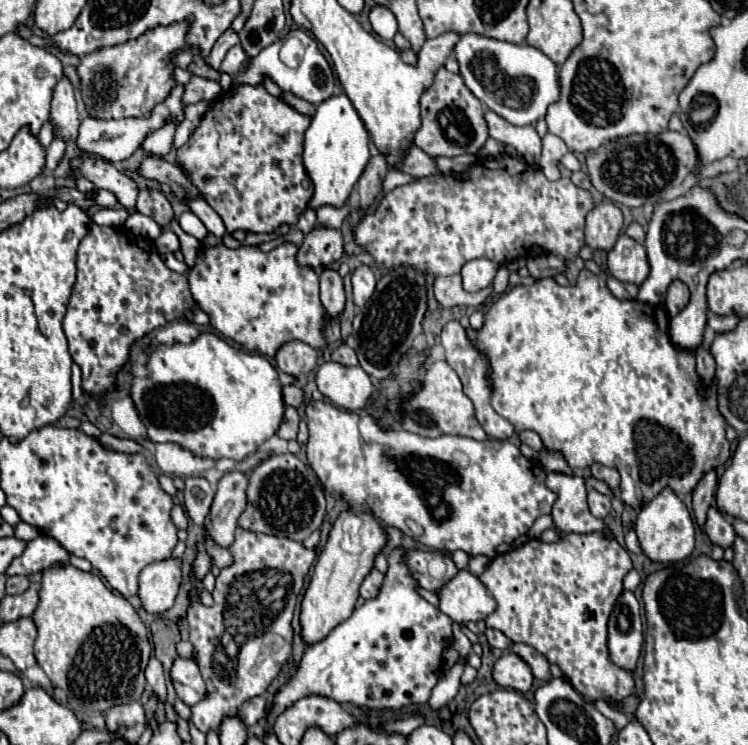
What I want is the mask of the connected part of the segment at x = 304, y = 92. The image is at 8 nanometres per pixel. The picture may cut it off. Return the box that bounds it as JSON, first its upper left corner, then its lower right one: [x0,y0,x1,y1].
[232,29,334,105]

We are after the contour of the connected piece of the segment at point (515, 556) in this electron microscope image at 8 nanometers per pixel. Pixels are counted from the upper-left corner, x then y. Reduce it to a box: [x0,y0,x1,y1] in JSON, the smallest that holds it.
[480,533,634,703]

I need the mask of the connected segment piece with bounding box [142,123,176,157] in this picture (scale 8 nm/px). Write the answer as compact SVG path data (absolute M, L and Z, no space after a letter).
M166 123L162 129L150 133L150 137L146 137L146 141L142 143L142 149L152 153L152 155L162 155L164 157L170 151L170 147L172 147L174 131L176 131L176 127Z

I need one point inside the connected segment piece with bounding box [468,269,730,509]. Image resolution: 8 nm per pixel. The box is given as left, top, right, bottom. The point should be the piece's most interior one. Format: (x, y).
(598, 378)

